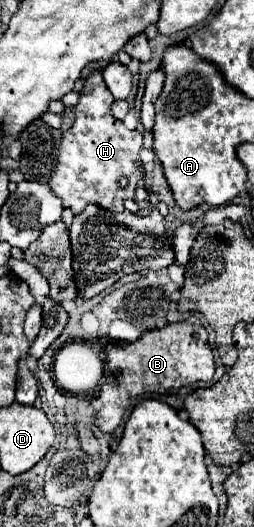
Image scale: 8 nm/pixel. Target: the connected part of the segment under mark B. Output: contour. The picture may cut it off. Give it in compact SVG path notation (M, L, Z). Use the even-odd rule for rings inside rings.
M195 315L179 323L167 323L161 329L145 331L133 343L109 345L103 351L103 361L107 369L105 381L99 391L103 409L95 419L95 425L103 433L113 433L119 427L125 411L131 407L135 397L143 393L167 393L173 387L177 391L189 383L209 381L215 373L215 357L207 341L207 331Z

